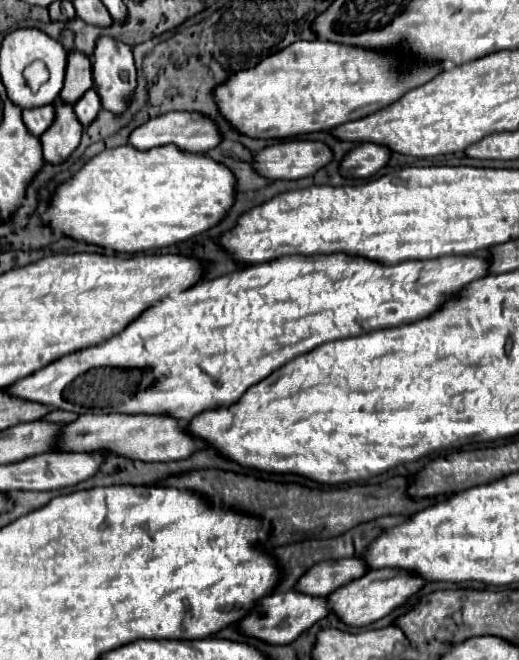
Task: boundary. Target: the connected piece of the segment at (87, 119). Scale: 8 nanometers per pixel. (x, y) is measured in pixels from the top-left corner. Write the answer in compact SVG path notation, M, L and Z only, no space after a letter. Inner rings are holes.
M92 87L90 91L86 91L86 95L82 95L82 99L78 99L78 103L74 105L74 111L80 119L82 125L88 125L96 119L98 111L100 111L102 103L100 103L100 95L96 93L96 89Z

